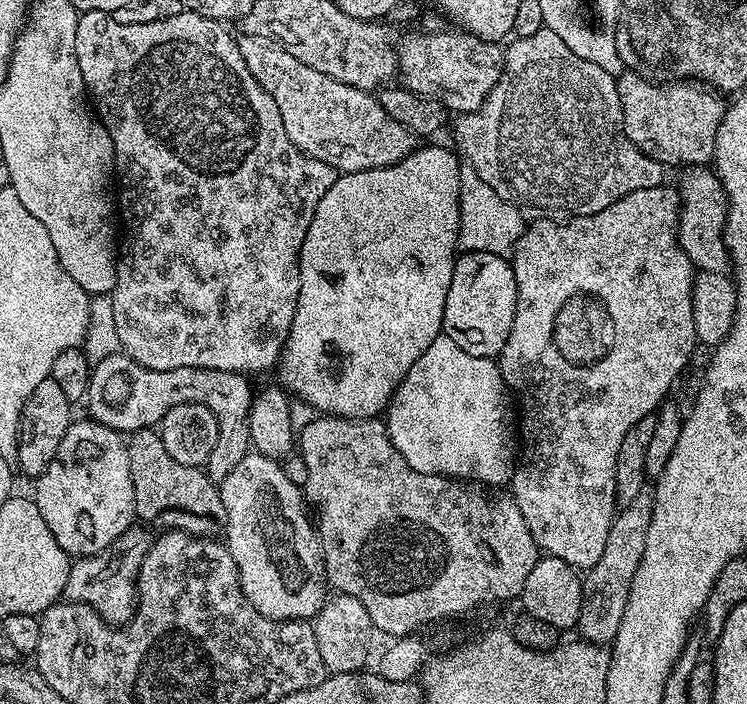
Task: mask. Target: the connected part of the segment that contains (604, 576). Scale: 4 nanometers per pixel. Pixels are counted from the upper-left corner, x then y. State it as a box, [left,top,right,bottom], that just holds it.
[576,486,653,645]

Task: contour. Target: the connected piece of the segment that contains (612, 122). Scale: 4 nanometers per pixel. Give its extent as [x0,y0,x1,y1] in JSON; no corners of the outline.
[456,26,665,218]

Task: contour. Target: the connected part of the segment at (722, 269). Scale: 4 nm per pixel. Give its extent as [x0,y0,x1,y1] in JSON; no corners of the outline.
[676,166,730,274]

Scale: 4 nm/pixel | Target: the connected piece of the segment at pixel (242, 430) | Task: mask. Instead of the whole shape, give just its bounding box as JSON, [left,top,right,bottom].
[87,354,254,446]

